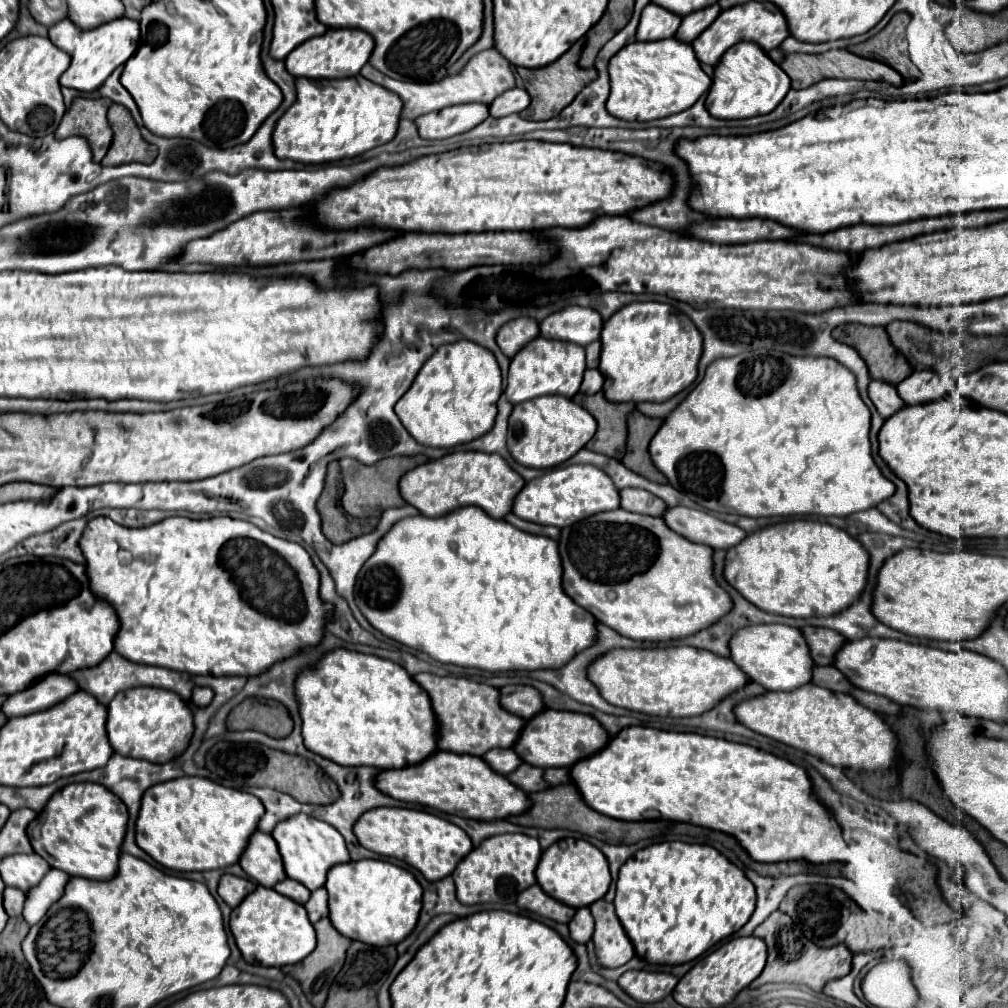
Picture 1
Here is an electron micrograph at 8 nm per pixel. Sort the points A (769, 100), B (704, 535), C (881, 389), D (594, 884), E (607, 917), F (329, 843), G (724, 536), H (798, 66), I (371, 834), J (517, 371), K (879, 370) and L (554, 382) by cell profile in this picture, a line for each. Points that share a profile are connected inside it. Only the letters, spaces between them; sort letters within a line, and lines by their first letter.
A
B G
C
D
E
F
H
I
J L
K

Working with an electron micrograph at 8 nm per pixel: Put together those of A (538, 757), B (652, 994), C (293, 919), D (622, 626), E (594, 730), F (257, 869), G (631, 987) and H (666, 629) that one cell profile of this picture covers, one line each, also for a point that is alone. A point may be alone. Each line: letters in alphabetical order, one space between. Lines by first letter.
A E
B G
C
D H
F

